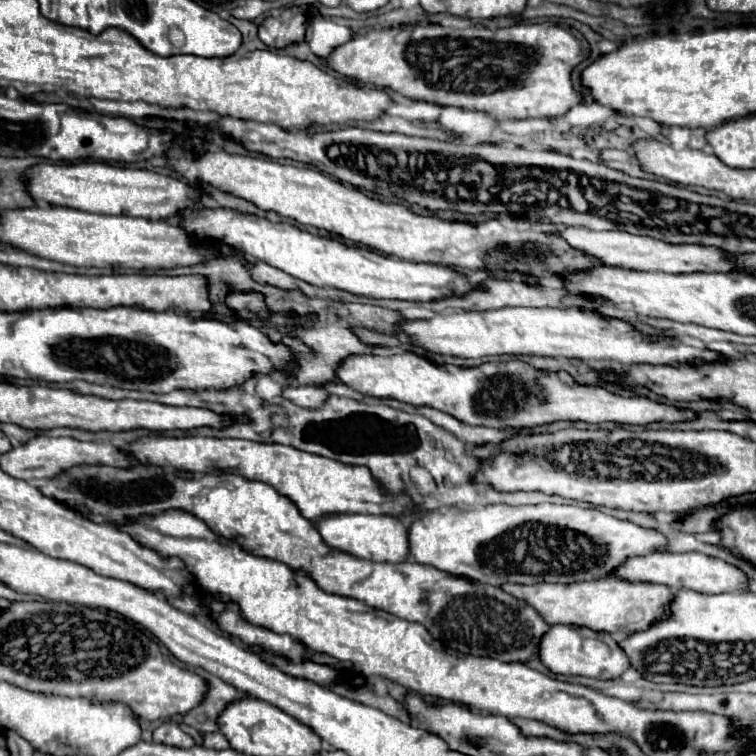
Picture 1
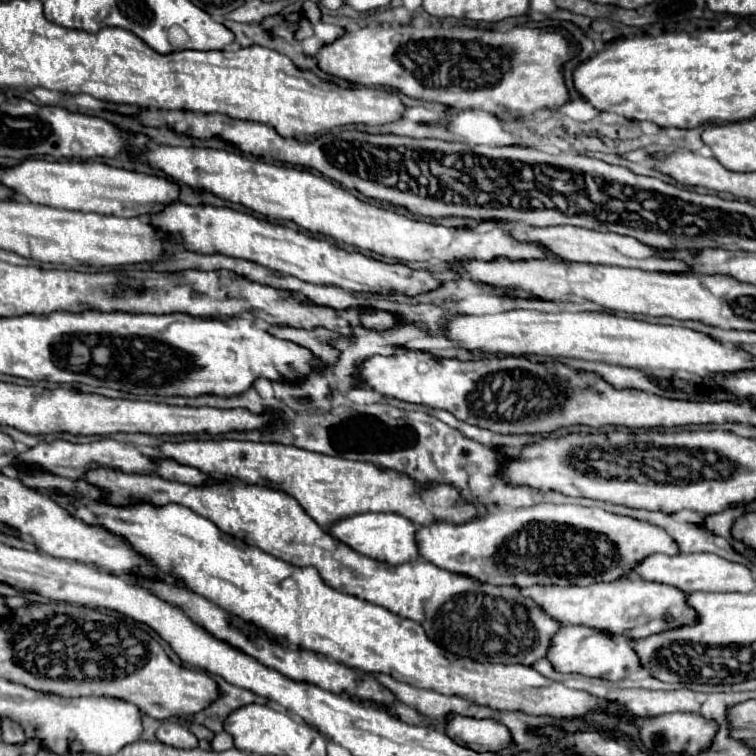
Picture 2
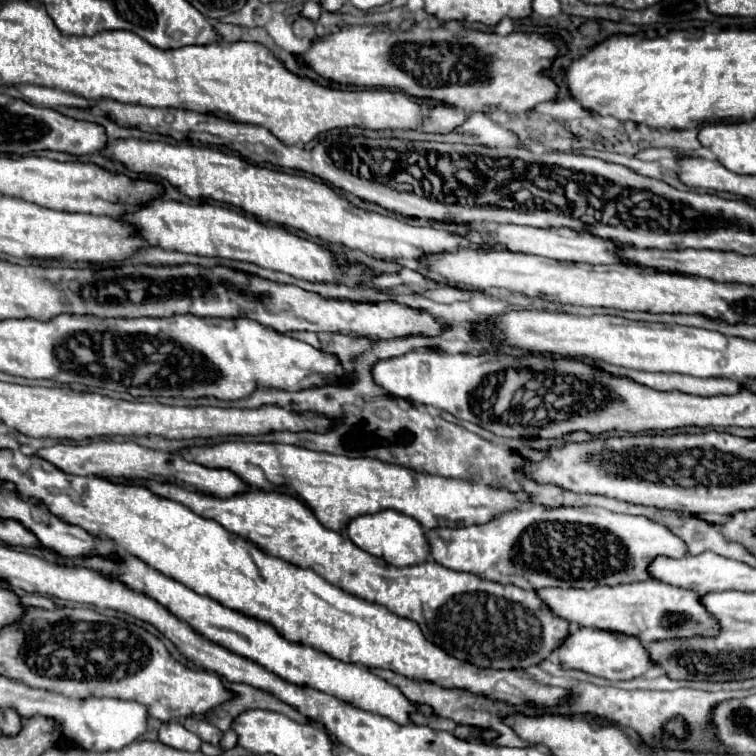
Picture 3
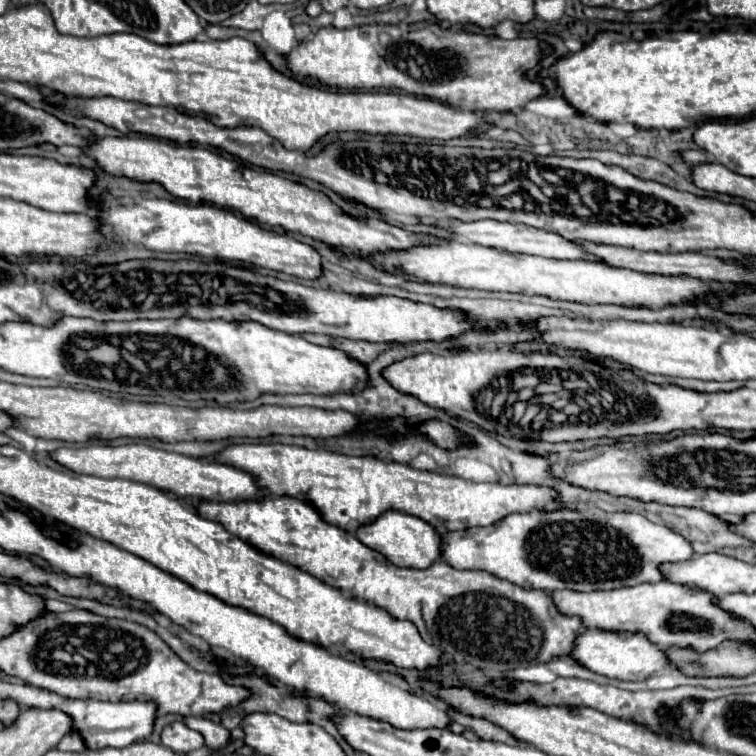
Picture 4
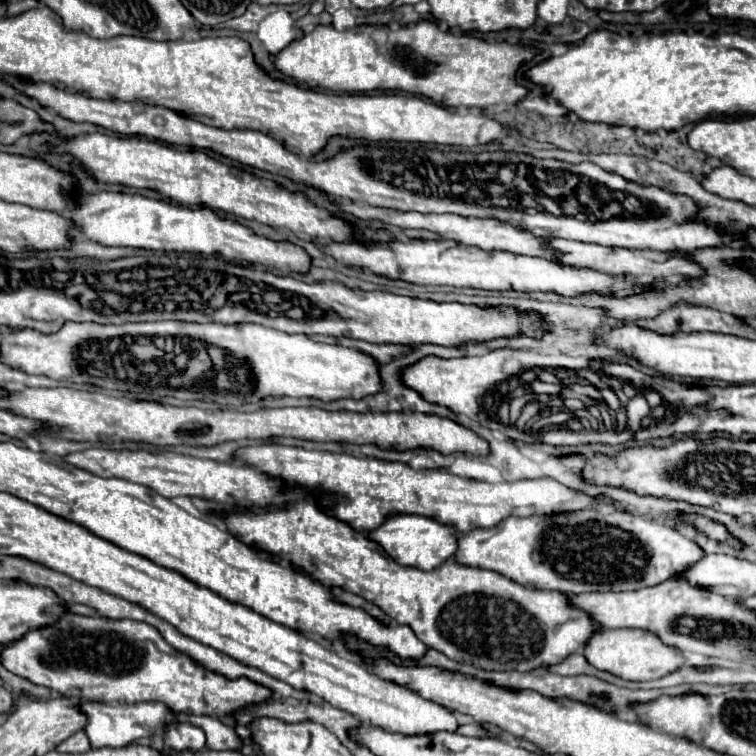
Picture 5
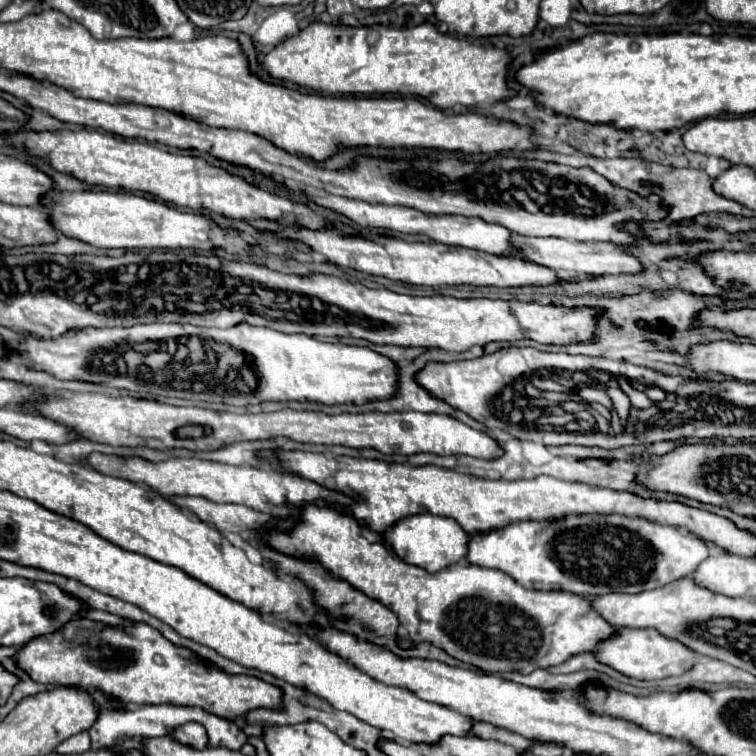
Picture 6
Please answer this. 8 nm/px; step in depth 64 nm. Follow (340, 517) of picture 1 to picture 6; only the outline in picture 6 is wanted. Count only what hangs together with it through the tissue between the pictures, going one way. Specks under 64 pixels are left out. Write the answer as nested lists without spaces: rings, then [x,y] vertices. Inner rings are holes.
[[[416,514],[398,520],[388,532],[384,532],[386,544],[402,558],[414,566],[422,566],[424,570],[438,572],[446,566],[458,564],[468,554],[468,534],[466,530],[452,518],[434,516],[434,514]]]

